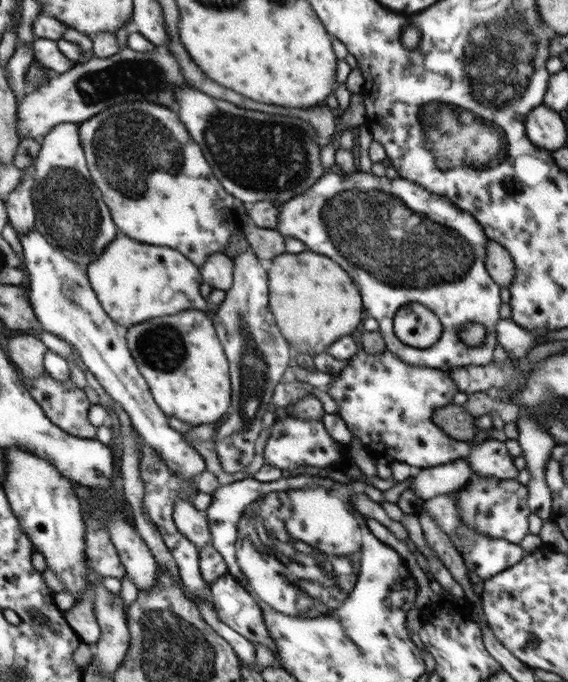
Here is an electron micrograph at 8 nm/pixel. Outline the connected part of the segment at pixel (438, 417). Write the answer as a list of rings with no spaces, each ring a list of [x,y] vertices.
[[[454,403],[436,409],[432,415],[432,422],[442,428],[442,432],[446,432],[449,438],[466,442],[472,441],[477,434],[474,420],[463,406]]]

